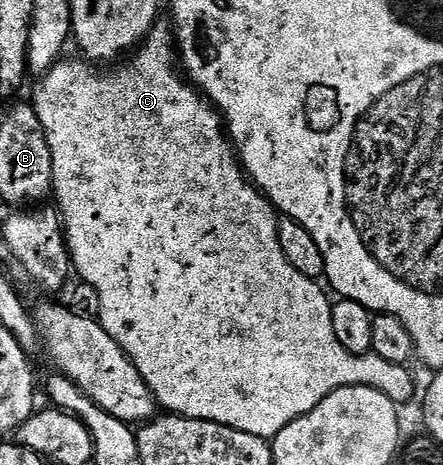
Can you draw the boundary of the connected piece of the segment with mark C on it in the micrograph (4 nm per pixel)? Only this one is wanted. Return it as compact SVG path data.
M162 24L155 25L141 45L118 64L123 66L115 65L111 74L97 74L94 71L97 69L86 60L55 62L51 70L37 79L38 87L32 99L47 136L48 148L51 149L54 173L52 198L62 219L70 260L76 274L98 293L99 310L96 317L104 332L108 332L108 336L112 336L112 340L116 340L116 344L120 344L122 351L130 357L132 364L136 364L136 372L144 376L144 384L148 384L154 393L155 403L163 411L178 414L181 418L224 424L267 440L273 440L281 430L288 428L288 424L312 412L320 400L340 388L367 386L384 392L384 396L391 398L395 404L408 401L414 394L414 378L406 366L388 364L388 360L380 360L380 356L373 352L349 354L340 340L336 340L336 331L332 329L332 302L326 299L327 291L322 291L315 279L296 272L296 268L288 264L278 240L279 215L266 195L247 178L218 111L180 73L172 34L167 27L166 30Z

